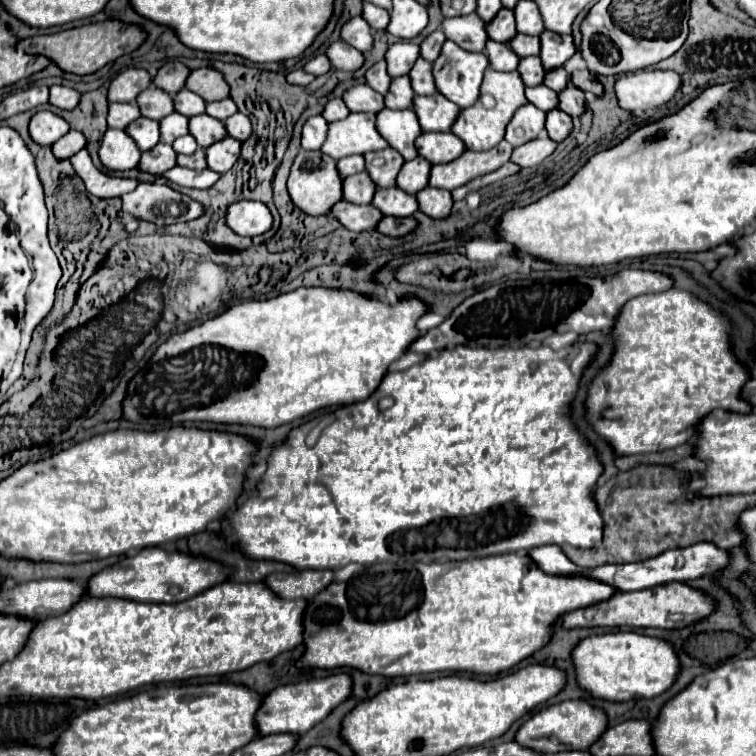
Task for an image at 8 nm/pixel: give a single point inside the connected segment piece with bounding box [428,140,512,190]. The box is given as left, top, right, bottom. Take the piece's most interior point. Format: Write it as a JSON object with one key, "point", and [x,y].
{"point":[452,174]}

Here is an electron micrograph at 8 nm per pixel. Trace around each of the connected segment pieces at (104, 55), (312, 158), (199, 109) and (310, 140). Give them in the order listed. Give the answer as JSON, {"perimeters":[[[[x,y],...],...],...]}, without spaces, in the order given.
{"perimeters":[[[[106,20],[96,24],[86,24],[80,28],[70,28],[64,32],[48,34],[48,36],[36,36],[30,40],[30,54],[46,56],[52,64],[56,64],[60,70],[68,74],[92,74],[106,66],[108,62],[114,62],[118,56],[124,56],[132,50],[136,50],[146,34],[140,26],[134,24],[120,24],[118,20]]],[[[298,152],[288,176],[288,192],[292,202],[310,216],[328,214],[330,208],[342,200],[342,178],[336,170],[336,160],[322,156],[322,152]]],[[[180,90],[178,94],[174,94],[174,112],[182,114],[182,116],[196,116],[202,114],[206,108],[206,102],[200,96],[194,96],[194,92],[190,90]]],[[[312,116],[302,126],[300,148],[302,150],[320,150],[324,138],[326,138],[326,120],[322,120],[322,116]]]]}

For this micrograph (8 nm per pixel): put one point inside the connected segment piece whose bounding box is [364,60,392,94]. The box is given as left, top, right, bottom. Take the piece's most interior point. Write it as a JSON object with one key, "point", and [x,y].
{"point":[376,77]}

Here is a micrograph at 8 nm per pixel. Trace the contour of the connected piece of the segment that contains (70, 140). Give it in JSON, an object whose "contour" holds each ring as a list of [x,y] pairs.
{"contour":[[[70,130],[70,132],[64,134],[60,140],[54,142],[52,154],[54,154],[58,160],[66,160],[66,158],[70,158],[74,152],[82,150],[84,146],[86,146],[86,138],[84,138],[80,132]]]}

